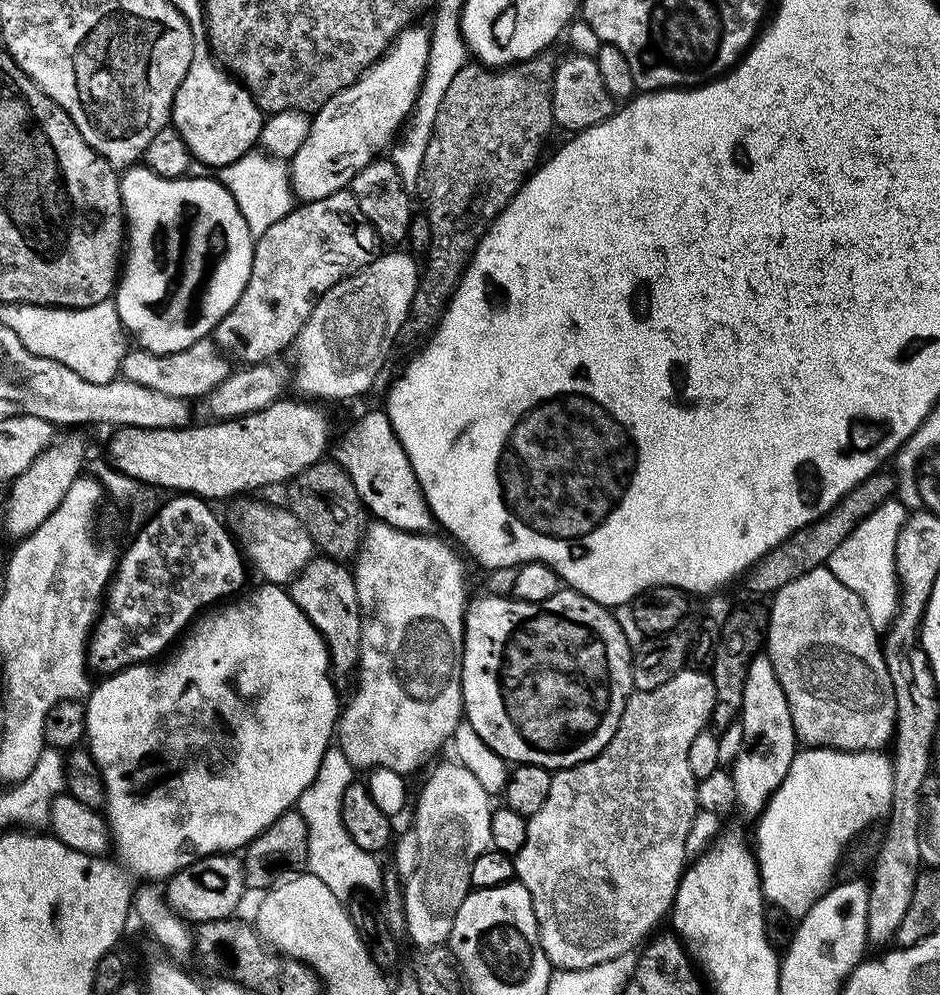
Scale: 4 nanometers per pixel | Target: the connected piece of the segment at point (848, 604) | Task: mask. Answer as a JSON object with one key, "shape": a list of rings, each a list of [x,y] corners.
{"shape":[[[817,566],[814,570],[802,574],[802,578],[794,578],[794,582],[786,582],[782,590],[771,593],[770,600],[772,600],[772,609],[769,610],[768,616],[766,615],[766,655],[768,661],[774,666],[774,674],[778,674],[782,694],[786,694],[797,741],[809,748],[836,748],[840,752],[879,752],[887,749],[896,735],[896,695],[890,670],[884,661],[881,637],[871,625],[870,614],[867,613],[866,606],[863,605],[859,595],[844,586],[827,566]]]}

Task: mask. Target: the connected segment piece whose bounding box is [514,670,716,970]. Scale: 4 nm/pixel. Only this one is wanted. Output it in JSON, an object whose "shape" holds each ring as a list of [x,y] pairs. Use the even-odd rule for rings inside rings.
{"shape":[[[685,670],[674,674],[674,678],[670,678],[670,682],[662,682],[662,686],[658,686],[654,690],[633,691],[622,710],[618,730],[614,730],[614,738],[610,738],[610,742],[599,754],[581,764],[552,772],[550,795],[547,796],[546,803],[543,804],[542,810],[538,810],[538,814],[527,817],[526,842],[522,846],[522,850],[514,857],[514,876],[519,883],[526,886],[526,890],[530,890],[530,898],[540,931],[542,950],[548,955],[548,961],[551,962],[553,969],[589,968],[631,953],[632,947],[636,943],[639,945],[645,939],[643,936],[663,916],[665,919],[671,913],[672,903],[680,885],[680,877],[683,876],[686,867],[684,856],[689,855],[690,827],[698,820],[699,808],[696,792],[698,781],[690,770],[690,746],[694,742],[694,738],[698,738],[698,734],[709,727],[715,705],[714,682],[707,671]]]}

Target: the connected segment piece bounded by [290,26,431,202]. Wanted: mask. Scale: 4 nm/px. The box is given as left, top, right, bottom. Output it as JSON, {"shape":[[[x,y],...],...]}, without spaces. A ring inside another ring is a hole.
{"shape":[[[416,27],[405,28],[376,63],[311,117],[310,134],[290,161],[292,194],[297,201],[330,198],[330,194],[345,191],[354,174],[389,147],[388,139],[393,135],[392,140],[412,115],[431,45],[429,29]]]}

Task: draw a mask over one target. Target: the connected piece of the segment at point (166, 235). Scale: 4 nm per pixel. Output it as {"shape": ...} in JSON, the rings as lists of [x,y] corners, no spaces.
{"shape":[[[132,166],[120,176],[126,225],[126,255],[114,293],[124,331],[146,352],[170,354],[211,337],[238,302],[252,269],[254,237],[231,194],[215,178],[158,178],[149,168]]]}

